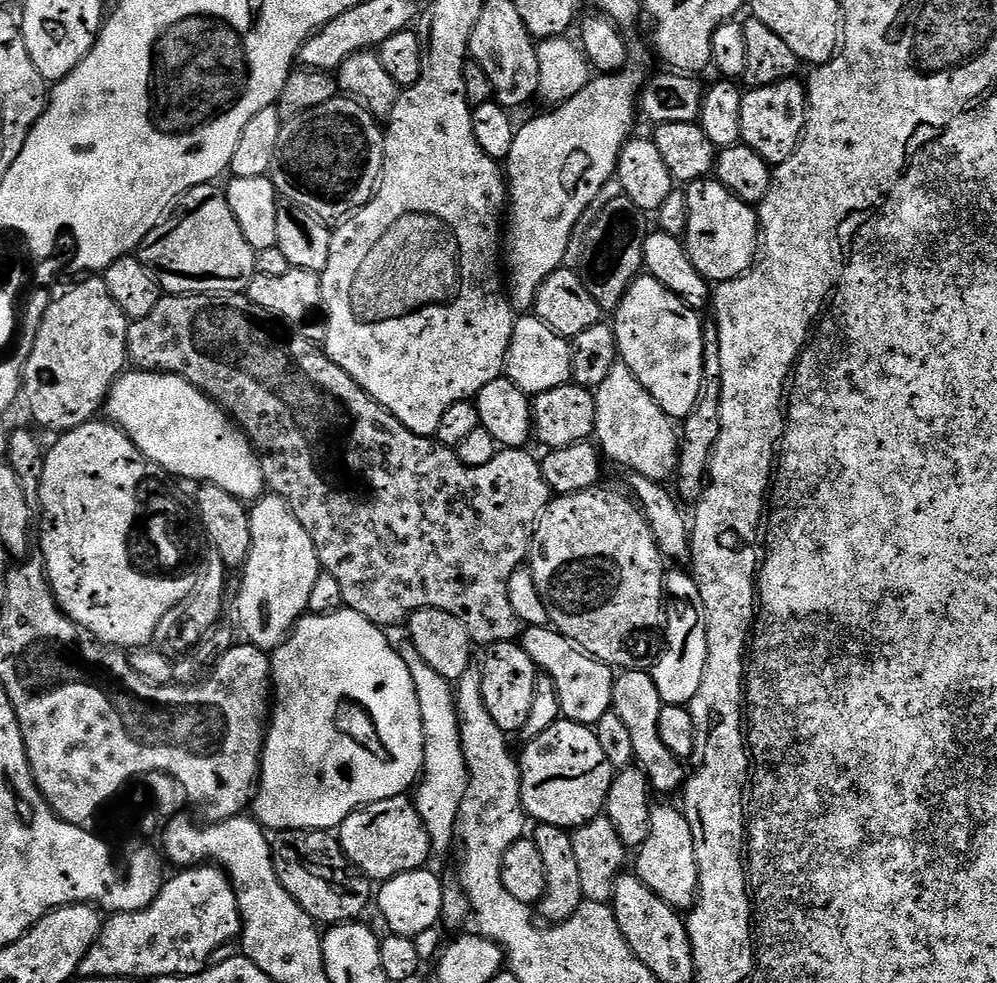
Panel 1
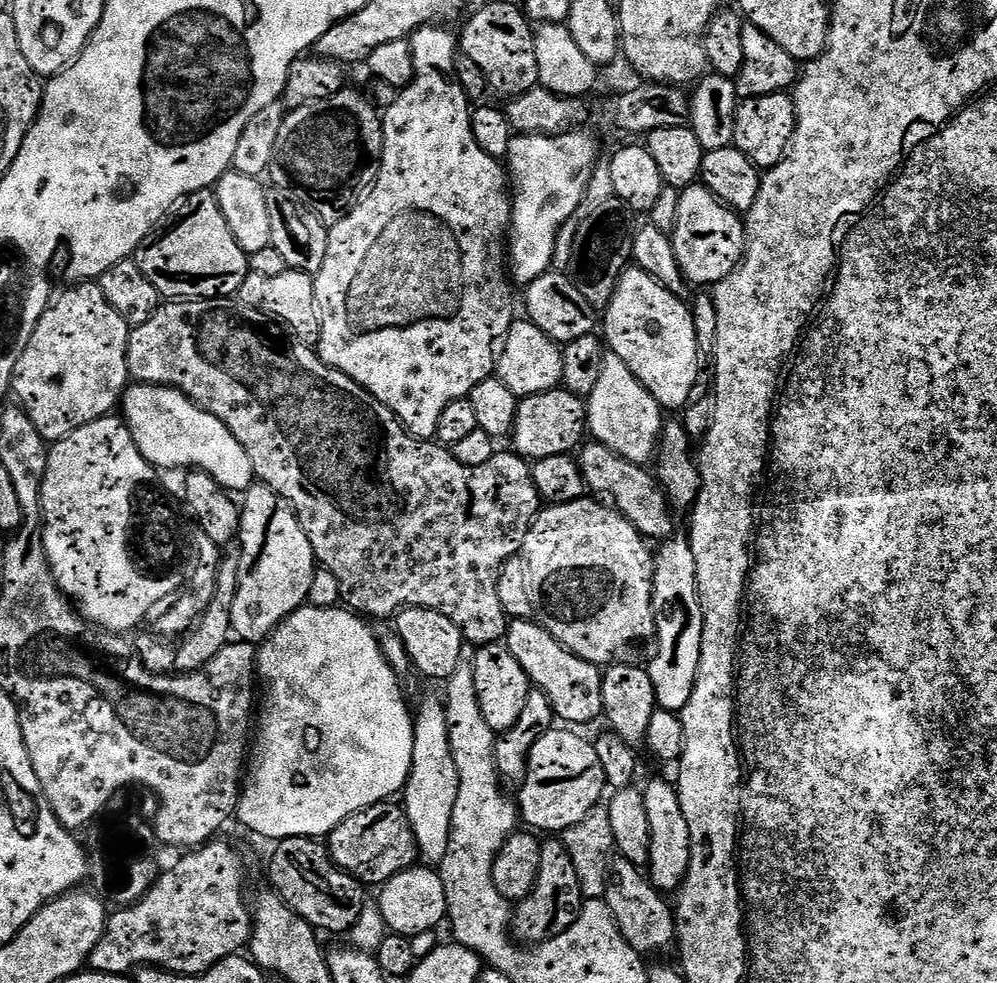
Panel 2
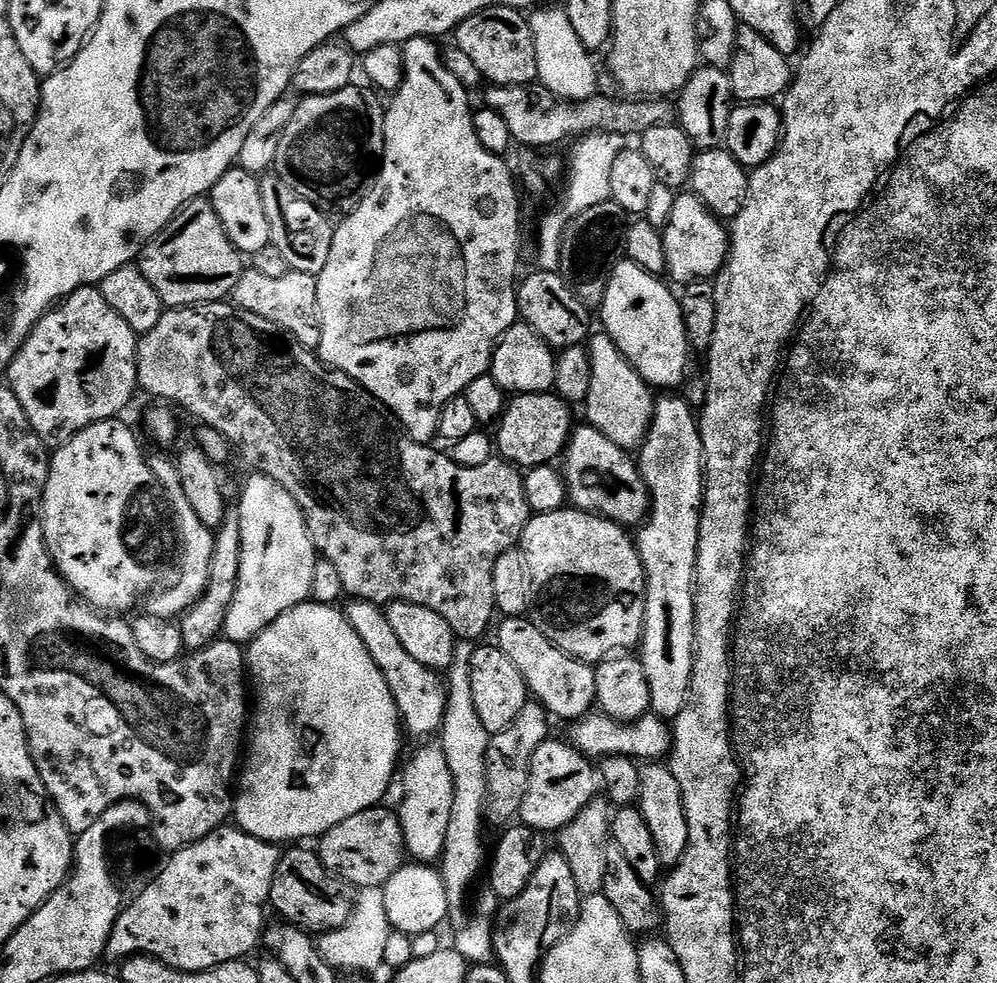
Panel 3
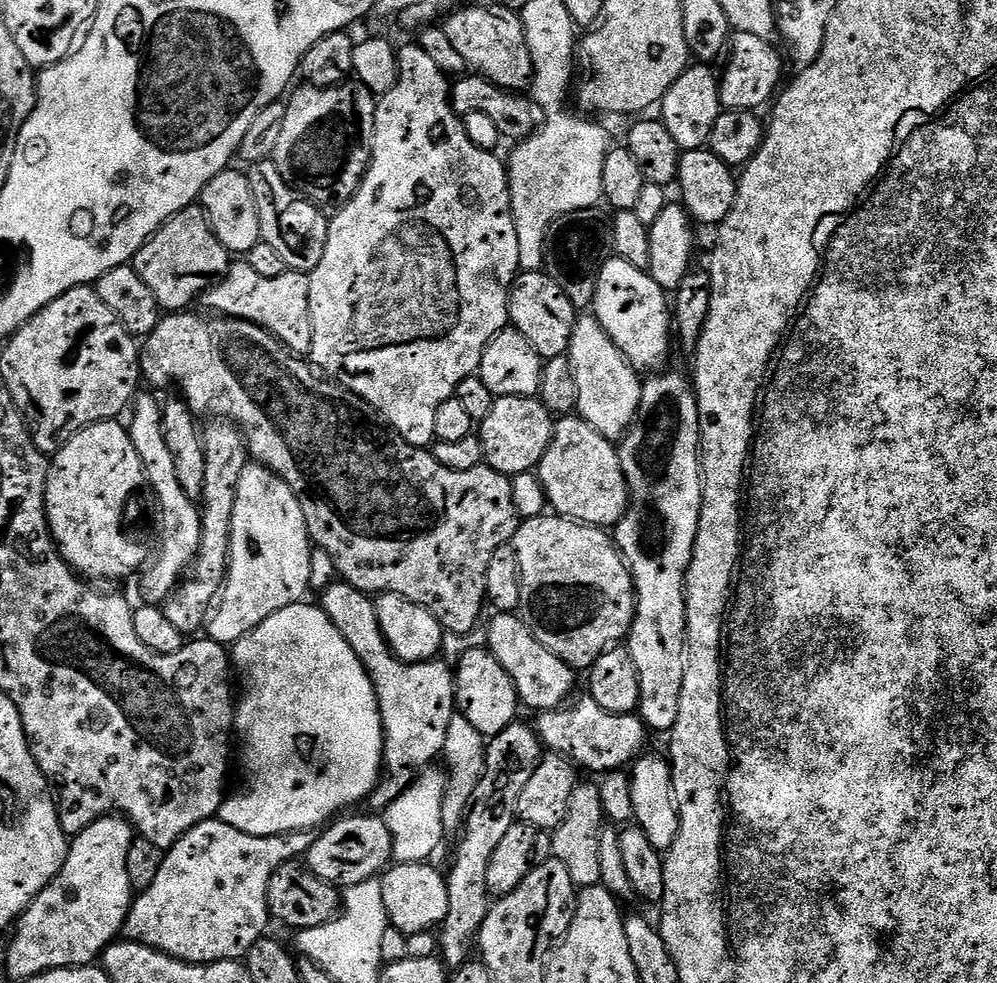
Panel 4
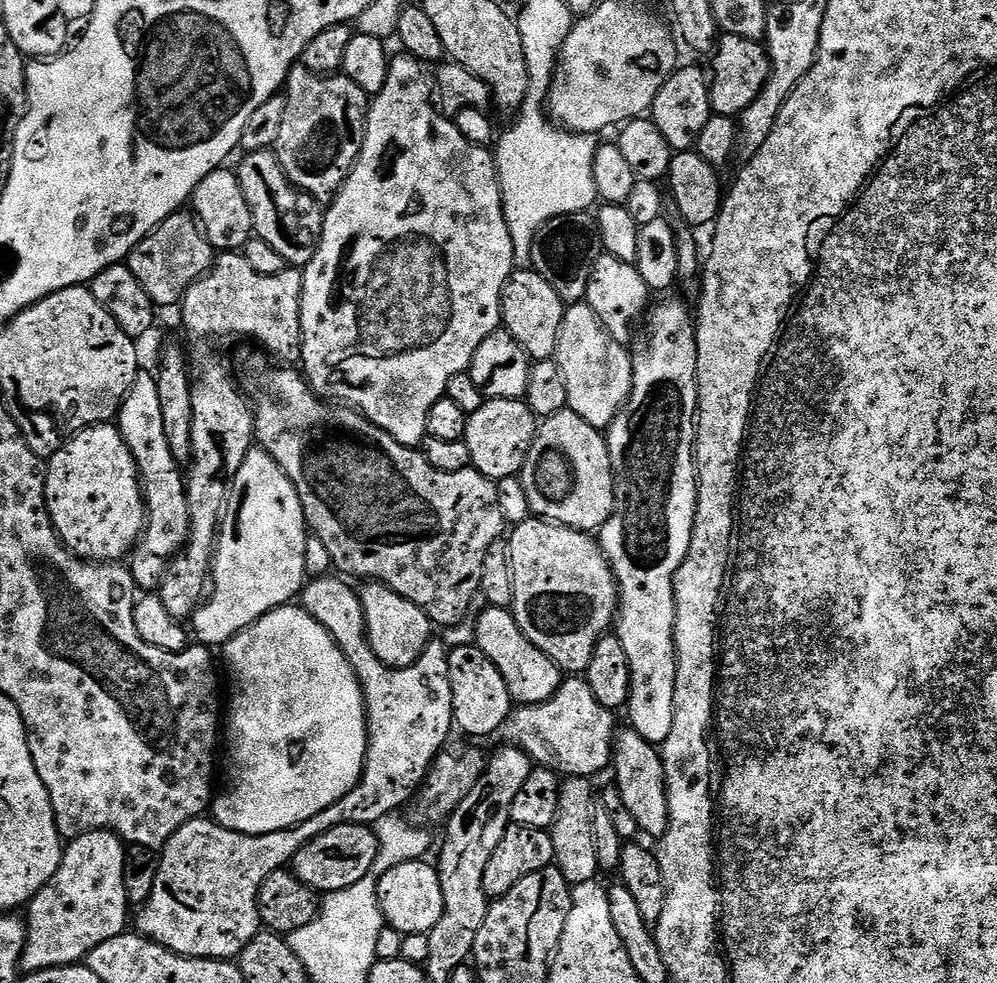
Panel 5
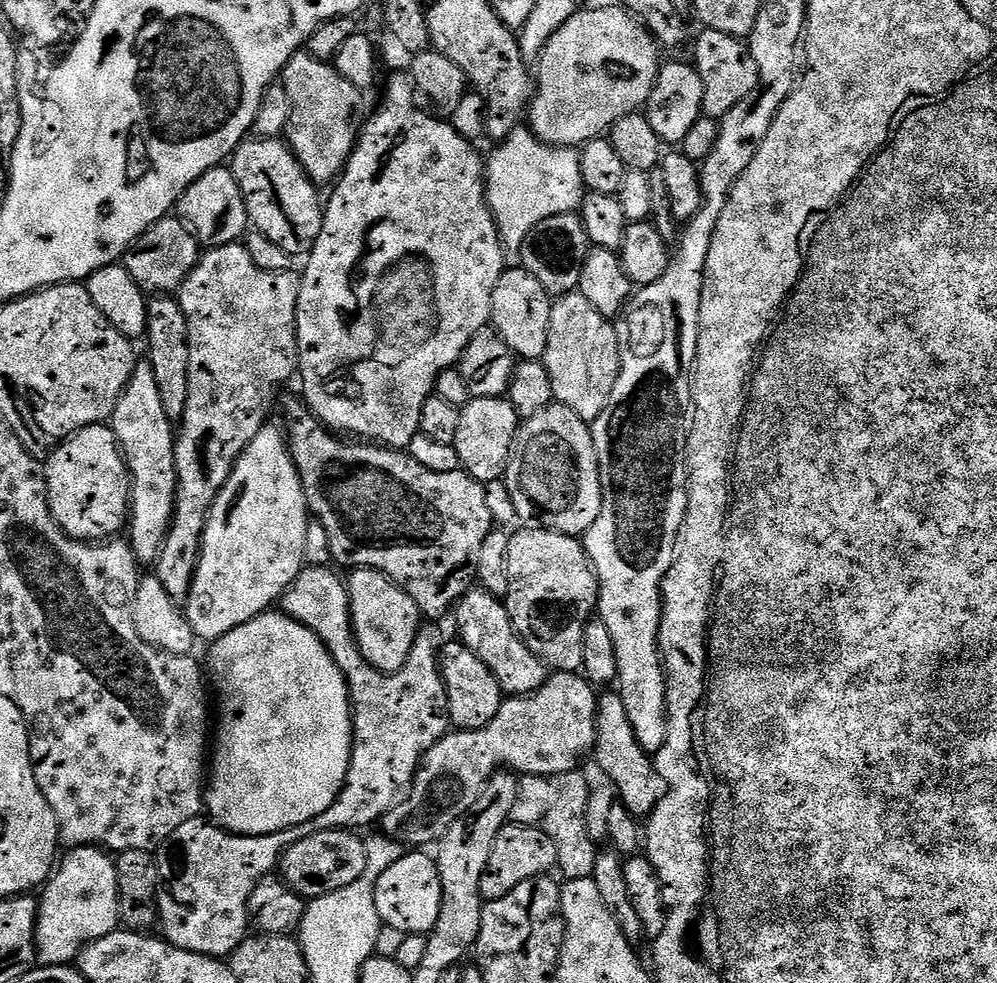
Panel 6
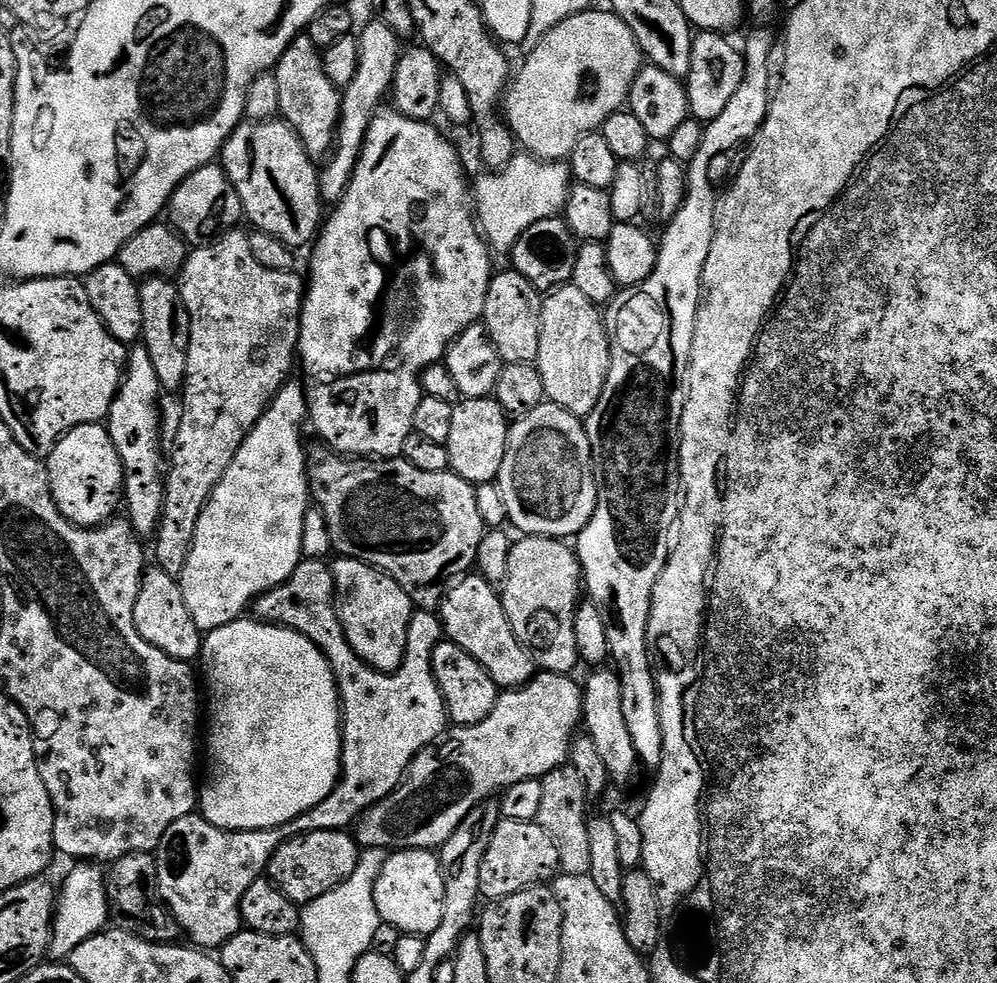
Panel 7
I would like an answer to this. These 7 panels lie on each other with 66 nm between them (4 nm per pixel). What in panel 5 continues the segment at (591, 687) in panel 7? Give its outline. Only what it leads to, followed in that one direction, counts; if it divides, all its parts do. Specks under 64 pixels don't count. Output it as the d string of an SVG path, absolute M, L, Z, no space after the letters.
M630 726L621 727L616 733L610 768L616 771L614 787L622 794L624 808L634 814L637 829L653 838L663 836L668 827L668 787L661 749L646 742L646 738Z

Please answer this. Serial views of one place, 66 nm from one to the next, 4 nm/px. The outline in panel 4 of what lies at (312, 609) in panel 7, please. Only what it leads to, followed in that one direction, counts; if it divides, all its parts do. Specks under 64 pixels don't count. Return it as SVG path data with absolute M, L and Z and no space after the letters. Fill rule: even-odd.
M337 582L331 584L319 597L319 607L338 626L342 638L350 642L354 654L363 662L368 675L372 677L372 685L376 687L376 697L380 703L380 713L384 723L384 766L386 775L377 784L366 804L372 810L388 808L412 784L413 780L433 763L435 756L439 757L444 751L446 730L450 730L452 717L457 715L456 707L456 682L453 669L443 664L443 659L428 660L425 664L408 664L400 660L392 652L392 647L386 642L382 630L378 626L378 614L373 597L367 592L360 592L354 586ZM218 818L204 820L198 826L194 826L189 832L184 833L184 837L176 841L174 847L167 849L162 870L158 870L158 878L145 890L133 899L132 908L128 911L128 917L124 923L123 935L132 940L135 944L145 944L154 950L164 952L176 960L184 960L188 964L213 964L219 960L239 960L243 961L248 952L265 935L264 932L270 925L270 913L268 910L268 891L270 890L270 878L278 866L287 864L289 860L303 857L308 851L308 847L315 842L317 833L309 830L307 832L283 832L280 836L255 836L246 834L242 830L234 830L226 822Z

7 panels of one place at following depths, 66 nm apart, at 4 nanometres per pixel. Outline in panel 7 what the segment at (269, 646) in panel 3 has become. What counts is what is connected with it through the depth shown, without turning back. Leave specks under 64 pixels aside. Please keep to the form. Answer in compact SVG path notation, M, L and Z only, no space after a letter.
M241 618L230 622L226 626L218 626L218 630L207 633L203 637L200 654L198 657L198 668L204 671L204 680L202 676L202 684L208 687L208 704L212 707L212 765L208 768L208 784L201 783L198 788L198 812L204 819L209 820L216 828L225 828L228 832L261 832L267 828L281 828L283 824L288 824L291 820L296 820L300 816L306 815L310 810L314 810L314 806L318 806L318 802L322 802L336 788L336 783L340 781L340 691L336 685L336 679L332 673L332 664L318 650L318 646L314 646L314 642L310 642L310 638L306 638L300 632L296 632L293 628L281 628L278 624L266 624L255 618Z

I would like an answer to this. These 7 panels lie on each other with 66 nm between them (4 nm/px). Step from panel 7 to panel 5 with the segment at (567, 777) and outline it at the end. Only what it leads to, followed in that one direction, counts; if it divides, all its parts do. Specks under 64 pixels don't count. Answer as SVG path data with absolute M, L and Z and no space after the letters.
M566 776L560 781L558 810L555 818L552 819L550 831L554 842L554 866L562 870L562 878L566 878L566 882L570 885L595 880L600 872L598 850L594 850L594 822L592 821L598 792L592 789L592 783L593 781L586 776Z

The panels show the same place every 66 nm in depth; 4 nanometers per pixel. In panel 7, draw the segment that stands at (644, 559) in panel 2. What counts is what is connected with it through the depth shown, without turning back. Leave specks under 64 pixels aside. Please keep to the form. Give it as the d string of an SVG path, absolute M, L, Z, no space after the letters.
M521 535L519 539L513 543L512 549L510 550L510 570L506 574L506 578L502 585L502 599L504 601L504 609L506 610L506 618L510 622L514 634L518 638L518 642L523 648L528 649L528 653L532 656L532 660L536 664L537 669L546 672L575 673L576 664L579 665L581 663L580 651L577 650L576 643L574 642L574 614L576 613L576 605L581 603L582 600L582 569L580 566L580 559L569 545L568 548L564 545L567 543L560 538Z

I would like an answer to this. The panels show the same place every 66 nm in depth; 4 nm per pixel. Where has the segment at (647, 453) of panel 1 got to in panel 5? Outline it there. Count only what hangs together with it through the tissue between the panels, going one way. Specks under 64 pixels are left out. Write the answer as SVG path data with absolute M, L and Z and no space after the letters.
M587 302L565 307L554 359L566 382L568 408L578 414L578 418L590 422L590 426L607 429L623 406L632 386L633 357L630 352L628 356L628 350L613 338L606 326L602 326L598 314L594 314Z

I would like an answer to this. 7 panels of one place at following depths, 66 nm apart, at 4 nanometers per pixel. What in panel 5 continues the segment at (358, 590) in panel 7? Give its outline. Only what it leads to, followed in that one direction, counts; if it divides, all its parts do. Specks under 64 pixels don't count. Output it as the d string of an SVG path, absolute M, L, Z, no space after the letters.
M365 583L358 595L364 611L368 641L377 658L387 668L408 668L418 663L428 641L434 636L432 619L421 608L414 606L410 598L402 598L402 594L385 584Z

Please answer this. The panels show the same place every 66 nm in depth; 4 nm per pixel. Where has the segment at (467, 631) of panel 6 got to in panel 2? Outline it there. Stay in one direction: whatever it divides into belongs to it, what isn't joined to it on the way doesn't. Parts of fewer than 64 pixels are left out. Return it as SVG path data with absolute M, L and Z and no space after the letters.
M513 619L509 623L506 643L510 654L518 658L522 670L526 670L533 685L544 692L546 698L550 698L557 721L568 726L580 726L576 724L588 724L599 716L601 719L604 712L602 700L604 672L601 665L578 658L569 648L558 643L554 634L550 634L543 623L541 625L536 623L535 619Z

